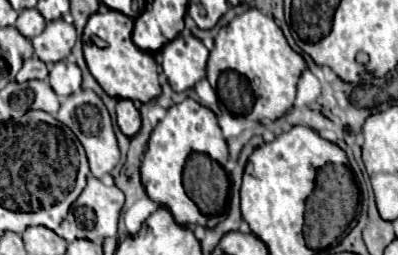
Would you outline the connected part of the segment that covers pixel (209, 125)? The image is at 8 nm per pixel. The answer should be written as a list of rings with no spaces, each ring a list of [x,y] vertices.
[[[185,99],[173,107],[167,109],[165,119],[161,119],[147,143],[147,151],[141,163],[141,181],[147,191],[147,195],[157,203],[165,205],[175,221],[179,225],[205,225],[209,227],[212,217],[201,213],[201,209],[187,197],[183,185],[181,185],[181,165],[185,163],[185,157],[189,157],[191,151],[209,153],[209,157],[224,166],[227,163],[227,143],[221,135],[221,127],[217,125],[217,117],[209,107],[203,107],[201,103],[193,99]]]

